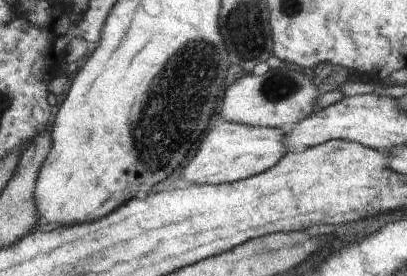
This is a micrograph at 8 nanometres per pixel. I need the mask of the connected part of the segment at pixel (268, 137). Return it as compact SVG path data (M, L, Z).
M211 122L199 147L187 159L182 178L191 184L225 184L237 182L273 168L288 151L283 136L285 128L249 126L237 122Z

